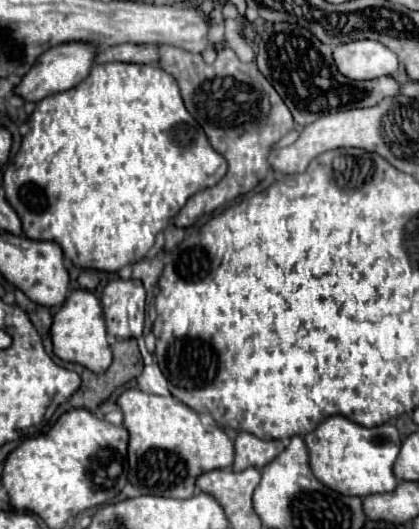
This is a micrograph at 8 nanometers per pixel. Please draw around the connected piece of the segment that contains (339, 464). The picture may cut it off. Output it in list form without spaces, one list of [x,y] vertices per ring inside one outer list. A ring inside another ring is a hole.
[[[338,414],[326,418],[314,432],[306,434],[304,442],[308,446],[308,462],[314,476],[332,490],[360,498],[394,490],[396,478],[392,474],[392,466],[402,440],[392,424],[366,428]]]

